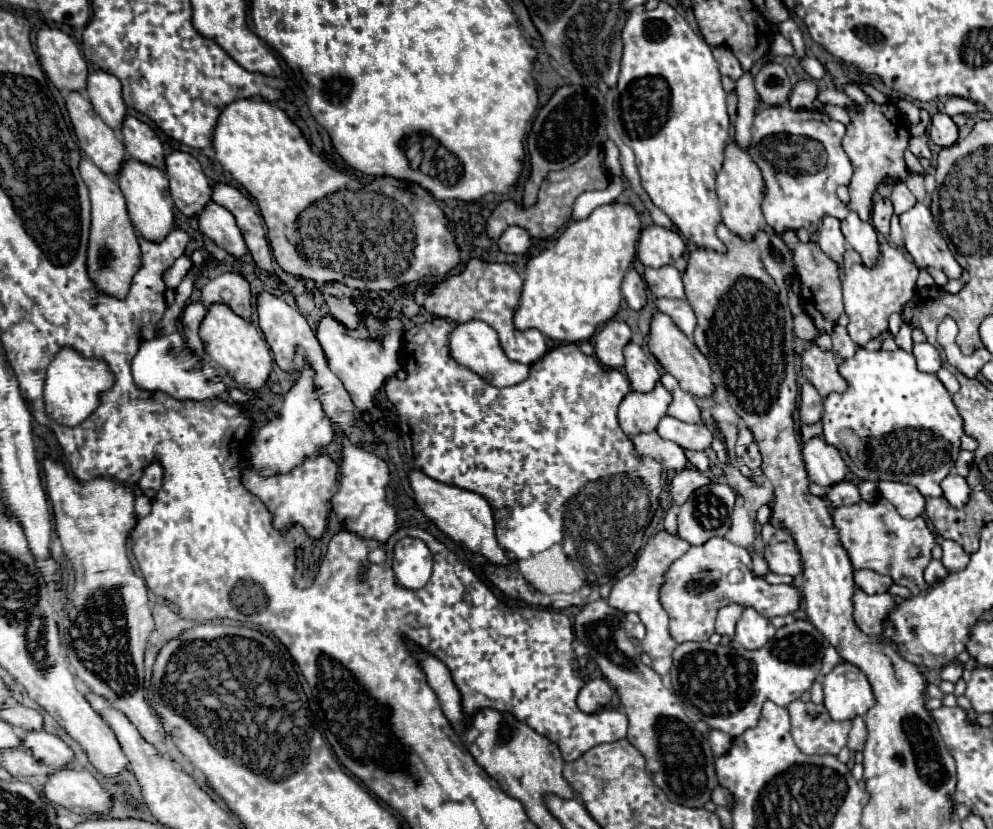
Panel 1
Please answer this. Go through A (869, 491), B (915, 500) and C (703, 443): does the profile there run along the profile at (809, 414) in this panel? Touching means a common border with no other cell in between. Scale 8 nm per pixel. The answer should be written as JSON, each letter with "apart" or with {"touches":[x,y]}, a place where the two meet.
{"A":"apart","B":"apart","C":"apart"}

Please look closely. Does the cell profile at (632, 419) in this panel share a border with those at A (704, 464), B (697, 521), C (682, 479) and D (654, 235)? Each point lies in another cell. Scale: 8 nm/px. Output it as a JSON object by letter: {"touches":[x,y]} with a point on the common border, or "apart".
{"A":"apart","B":"apart","C":"apart","D":"apart"}

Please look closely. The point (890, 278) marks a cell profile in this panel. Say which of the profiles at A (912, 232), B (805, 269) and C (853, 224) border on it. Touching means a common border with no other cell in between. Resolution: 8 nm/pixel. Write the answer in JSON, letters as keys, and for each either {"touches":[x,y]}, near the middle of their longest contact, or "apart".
{"A":{"touches":[911,258]},"B":{"touches":[841,292]},"C":{"touches":[862,258]}}

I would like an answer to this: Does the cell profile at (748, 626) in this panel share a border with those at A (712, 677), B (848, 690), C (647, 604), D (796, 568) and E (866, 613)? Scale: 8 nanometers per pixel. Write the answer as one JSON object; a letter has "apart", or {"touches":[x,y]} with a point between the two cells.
{"A":{"touches":[759,647]},"B":"apart","C":"apart","D":"apart","E":"apart"}

